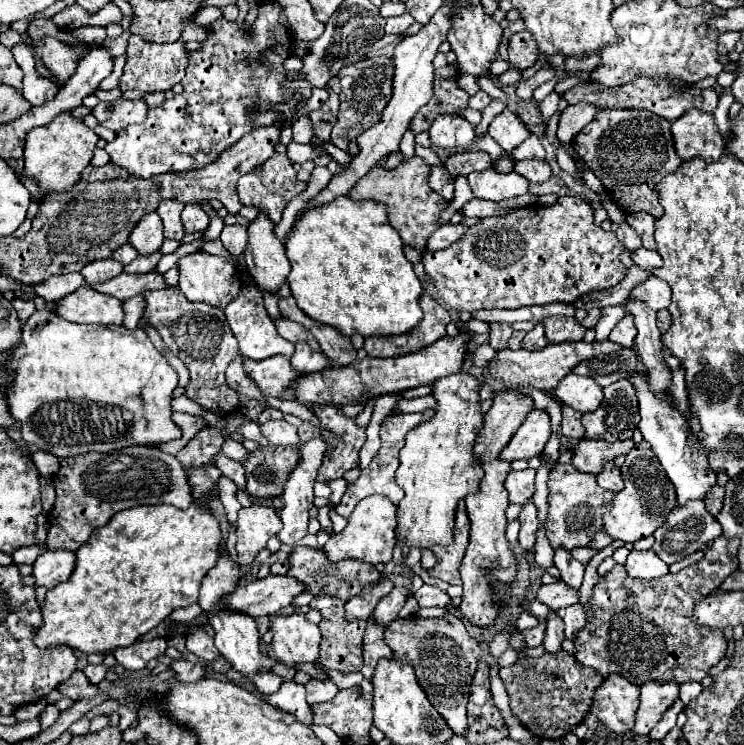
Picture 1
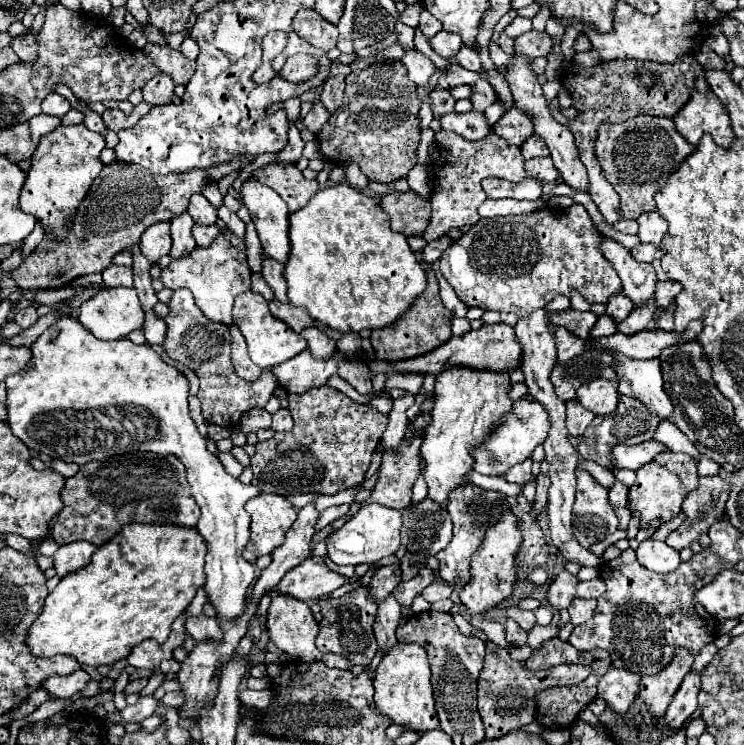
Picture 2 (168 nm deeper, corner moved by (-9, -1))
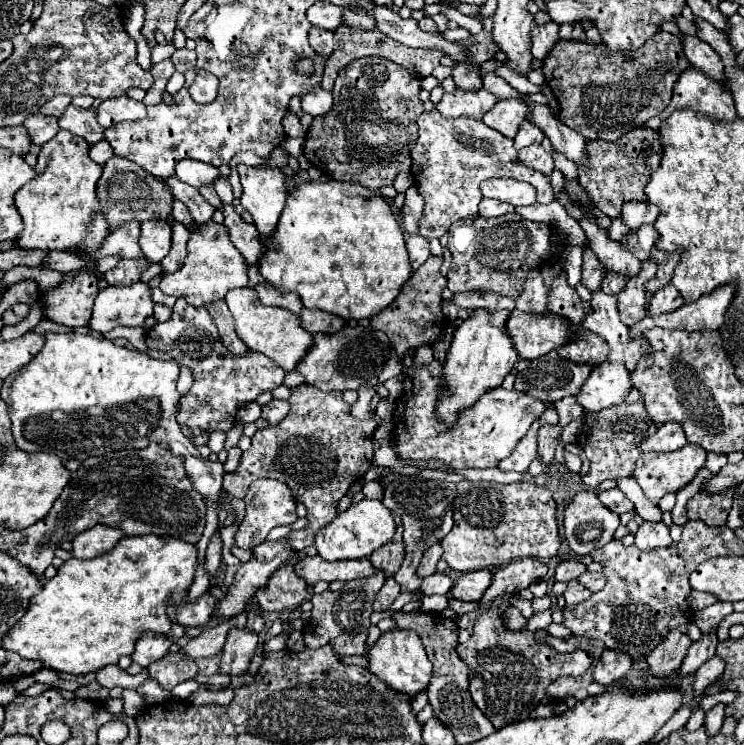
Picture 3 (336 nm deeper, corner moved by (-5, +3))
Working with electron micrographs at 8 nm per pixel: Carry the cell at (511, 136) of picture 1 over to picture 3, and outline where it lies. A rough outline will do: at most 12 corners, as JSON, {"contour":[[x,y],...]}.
{"contour":[[518,99],[498,101],[484,123],[504,137],[514,137],[526,119]]}

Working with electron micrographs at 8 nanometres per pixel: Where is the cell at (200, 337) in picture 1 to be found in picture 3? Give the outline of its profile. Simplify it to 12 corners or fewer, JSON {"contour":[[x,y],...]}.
{"contour":[[176,299],[146,333],[194,375],[178,423],[194,445],[230,431],[240,405],[274,391],[284,371],[234,357],[210,313]]}

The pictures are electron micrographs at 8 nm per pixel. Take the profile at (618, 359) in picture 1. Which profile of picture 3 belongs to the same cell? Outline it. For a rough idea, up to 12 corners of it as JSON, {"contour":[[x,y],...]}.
{"contour":[[556,351],[516,373],[516,391],[544,403],[578,393],[592,365]]}

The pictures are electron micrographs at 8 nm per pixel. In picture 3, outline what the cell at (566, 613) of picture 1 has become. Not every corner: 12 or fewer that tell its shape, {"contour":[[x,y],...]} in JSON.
{"contour":[[578,581],[564,591],[566,607],[586,601],[592,593]]}

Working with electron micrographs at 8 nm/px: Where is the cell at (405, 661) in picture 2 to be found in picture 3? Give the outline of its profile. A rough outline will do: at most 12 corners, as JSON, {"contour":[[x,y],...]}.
{"contour":[[382,633],[368,671],[414,699],[432,663],[418,633]]}

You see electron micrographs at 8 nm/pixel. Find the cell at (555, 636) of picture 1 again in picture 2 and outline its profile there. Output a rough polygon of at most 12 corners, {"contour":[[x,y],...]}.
{"contour":[[560,571],[548,589],[548,603],[566,609],[576,595],[578,577]]}

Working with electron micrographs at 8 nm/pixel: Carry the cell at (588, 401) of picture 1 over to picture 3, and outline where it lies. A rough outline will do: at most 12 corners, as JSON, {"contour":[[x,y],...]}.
{"contour":[[622,363],[596,365],[578,391],[592,413],[618,405],[630,389]]}

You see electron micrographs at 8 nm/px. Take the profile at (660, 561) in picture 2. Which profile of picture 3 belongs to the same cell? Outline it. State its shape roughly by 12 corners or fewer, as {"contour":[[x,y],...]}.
{"contour":[[644,521],[638,529],[638,549],[658,549],[672,543],[664,523]]}

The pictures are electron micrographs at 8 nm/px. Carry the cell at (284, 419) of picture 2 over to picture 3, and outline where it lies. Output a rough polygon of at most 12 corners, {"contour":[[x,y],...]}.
{"contour":[[272,399],[262,407],[262,417],[278,425],[290,413],[288,401]]}

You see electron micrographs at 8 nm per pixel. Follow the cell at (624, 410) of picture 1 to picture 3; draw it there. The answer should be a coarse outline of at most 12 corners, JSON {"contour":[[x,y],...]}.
{"contour":[[632,387],[620,405],[584,411],[582,481],[632,475],[636,443],[656,431]]}

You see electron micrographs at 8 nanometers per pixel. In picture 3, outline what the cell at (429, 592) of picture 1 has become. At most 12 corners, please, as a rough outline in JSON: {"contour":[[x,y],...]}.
{"contour":[[446,573],[422,579],[424,595],[448,595],[452,579]]}

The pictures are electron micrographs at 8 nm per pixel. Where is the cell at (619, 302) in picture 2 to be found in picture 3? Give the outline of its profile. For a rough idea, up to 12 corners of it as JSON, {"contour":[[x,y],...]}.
{"contour":[[608,271],[602,291],[618,295],[628,277]]}

